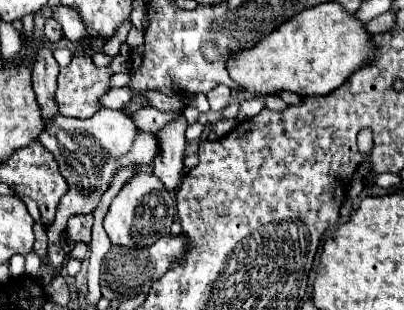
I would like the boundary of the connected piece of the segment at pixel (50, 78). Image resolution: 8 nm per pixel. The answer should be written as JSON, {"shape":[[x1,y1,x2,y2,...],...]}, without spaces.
{"shape":[[40,49,36,63,32,67,32,89,36,93,38,105,42,109,44,123,58,115,54,93,56,93,56,77,60,73,60,65,56,63,52,51]]}

